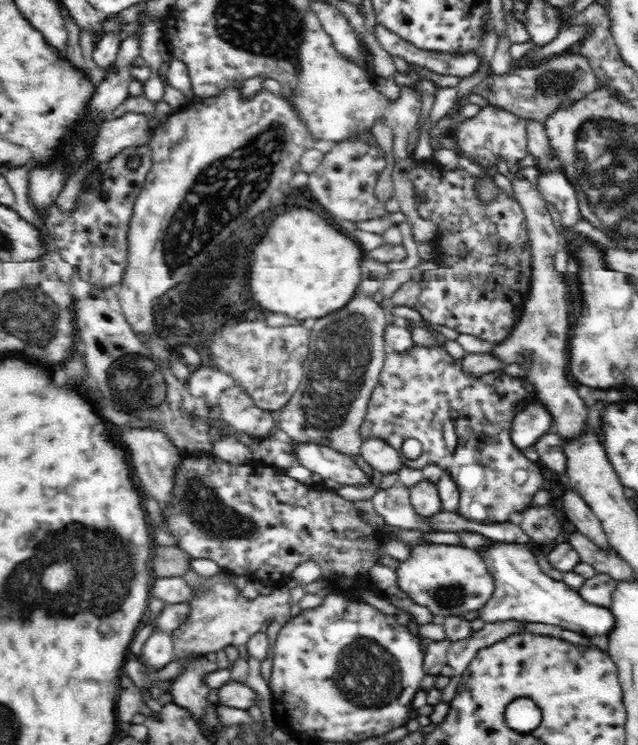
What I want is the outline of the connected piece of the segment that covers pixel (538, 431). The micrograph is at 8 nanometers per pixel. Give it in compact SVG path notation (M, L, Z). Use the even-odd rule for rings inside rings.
M533 401L514 416L511 439L517 448L526 450L543 434L553 431L553 418L544 407L538 407Z

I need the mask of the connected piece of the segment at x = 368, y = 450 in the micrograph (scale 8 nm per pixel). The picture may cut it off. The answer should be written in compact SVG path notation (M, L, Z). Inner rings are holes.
M379 438L364 439L359 454L372 468L380 470L382 474L399 470L402 466L401 456L390 443Z

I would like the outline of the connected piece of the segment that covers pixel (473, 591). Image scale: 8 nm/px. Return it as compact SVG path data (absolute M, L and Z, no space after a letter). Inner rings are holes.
M418 544L410 548L412 556L399 566L402 591L419 606L426 606L437 619L478 611L495 594L495 581L488 566L474 549L449 544Z

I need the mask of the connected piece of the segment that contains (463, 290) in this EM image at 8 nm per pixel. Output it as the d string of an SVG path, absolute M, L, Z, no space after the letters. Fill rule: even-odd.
M425 160L418 161L416 166L412 166L407 171L410 177L406 177L408 182L411 182L413 188L413 201L415 204L415 211L419 214L419 218L422 220L430 221L436 227L436 238L431 240L433 246L433 252L435 252L434 259L436 264L439 264L438 269L429 269L426 275L419 282L420 294L418 300L413 306L421 314L421 318L424 321L440 326L446 326L450 330L456 330L459 334L466 334L470 339L478 339L483 341L481 344L488 344L488 348L495 345L500 345L508 340L510 334L518 322L523 309L525 308L525 302L530 292L530 278L532 278L532 245L530 245L530 238L527 228L527 219L521 204L516 200L516 197L512 197L510 193L500 189L497 195L493 199L480 199L478 197L478 177L476 177L476 171L472 170L468 164L464 164L460 168L454 168L454 170L447 170L444 166L441 166L435 161Z

